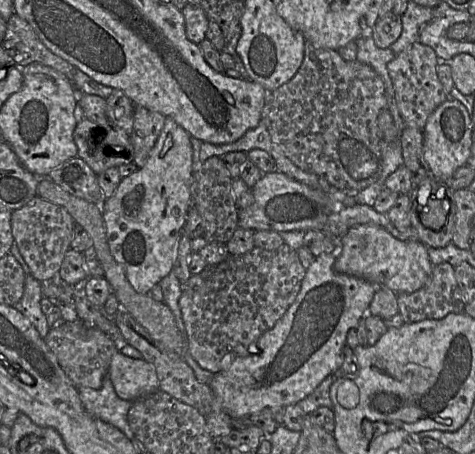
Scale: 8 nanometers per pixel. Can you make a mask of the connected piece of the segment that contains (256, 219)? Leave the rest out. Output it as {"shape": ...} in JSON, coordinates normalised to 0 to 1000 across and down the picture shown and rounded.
{"shape":[[[592,379],[554,383],[528,414],[535,443],[528,454],[501,465],[501,498],[516,504],[573,507],[583,511],[680,504],[691,476],[749,449],[787,454],[792,421],[802,410],[779,410],[762,421],[716,419],[697,410],[693,423],[659,416]]]}

